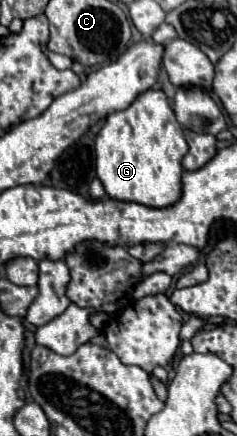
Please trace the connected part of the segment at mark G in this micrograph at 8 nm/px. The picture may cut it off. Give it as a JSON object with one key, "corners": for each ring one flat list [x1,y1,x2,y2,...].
{"corners":[[147,89,141,93,125,111,117,111,105,117,101,131,95,140,96,174,105,193,119,201,135,201,149,207,169,207,181,195,181,159,187,153,187,141,183,137,183,129,175,119,173,109,169,107,167,95,161,89]]}

